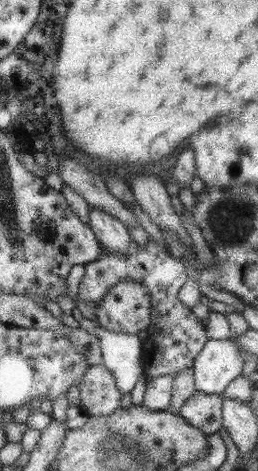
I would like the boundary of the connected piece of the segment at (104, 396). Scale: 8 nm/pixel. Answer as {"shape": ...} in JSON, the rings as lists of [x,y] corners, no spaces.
{"shape":[[[106,364],[91,366],[79,389],[82,408],[89,417],[111,416],[121,406],[119,381]]]}

